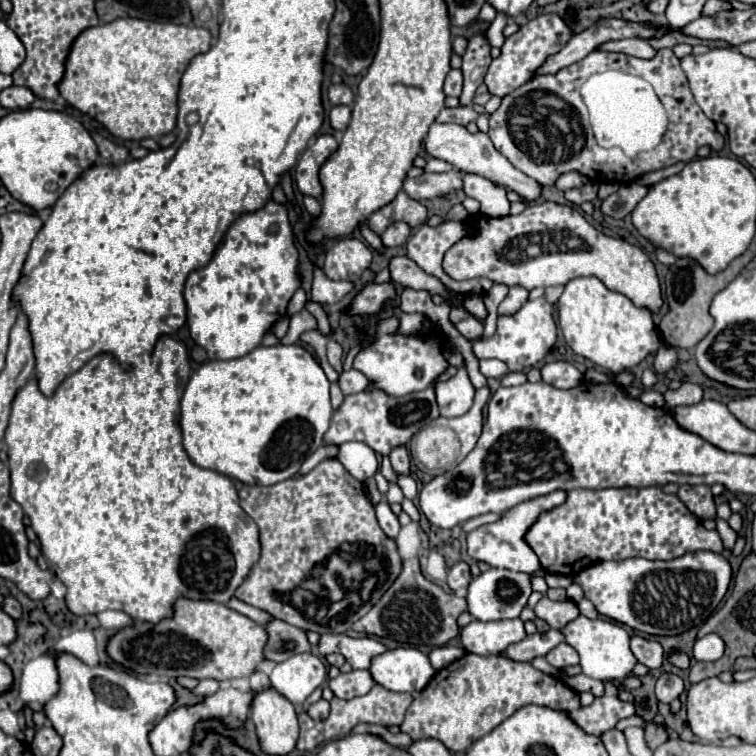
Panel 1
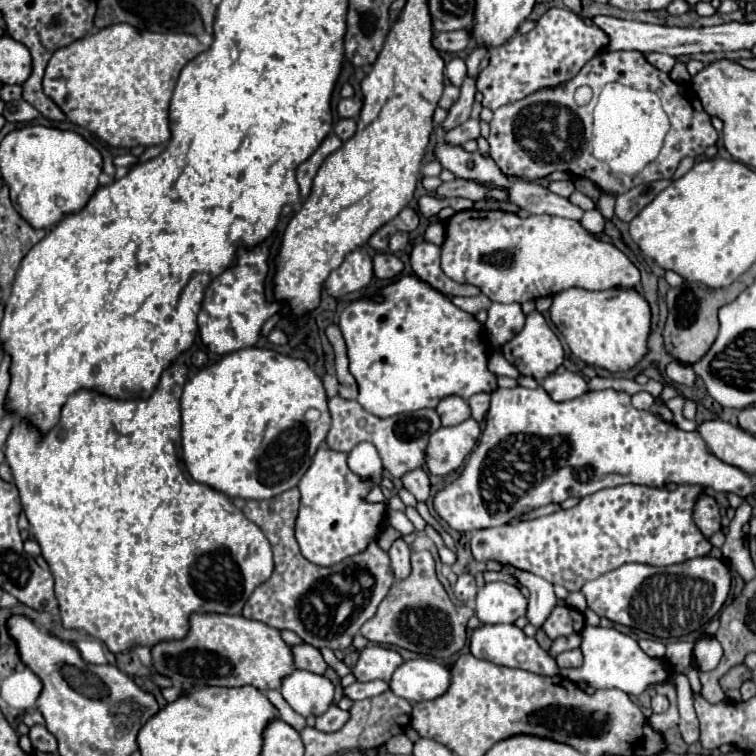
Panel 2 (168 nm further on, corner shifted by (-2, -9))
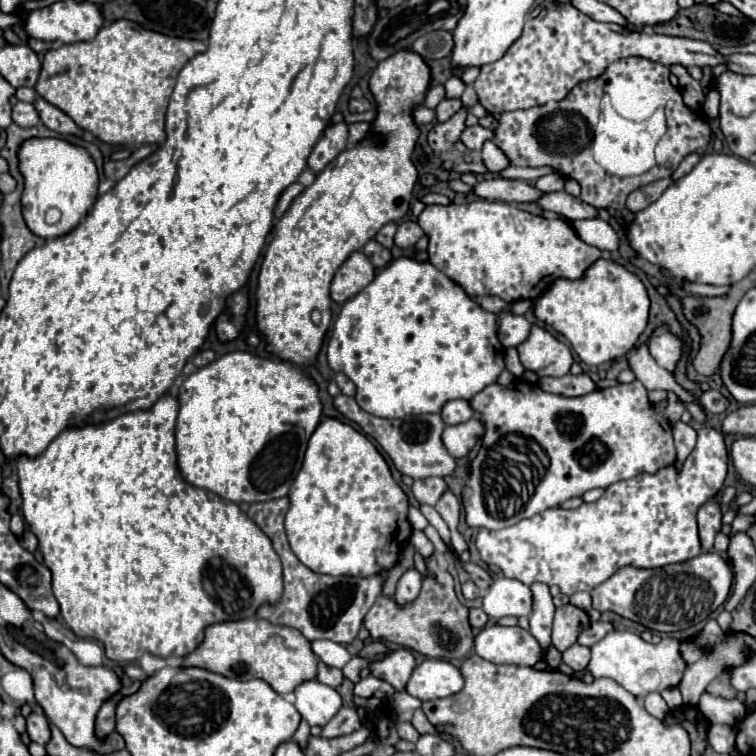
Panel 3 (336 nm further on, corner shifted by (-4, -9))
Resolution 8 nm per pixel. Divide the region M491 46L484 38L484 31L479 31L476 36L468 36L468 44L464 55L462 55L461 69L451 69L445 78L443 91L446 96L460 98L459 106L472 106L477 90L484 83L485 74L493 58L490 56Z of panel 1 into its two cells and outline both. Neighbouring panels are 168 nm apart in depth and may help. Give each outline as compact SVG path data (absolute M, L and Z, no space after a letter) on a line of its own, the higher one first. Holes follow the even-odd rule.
M484 31L476 36L468 36L468 44L462 55L461 72L463 74L463 87L460 93L459 106L472 106L477 90L484 83L485 74L493 58L490 56L491 46L484 38Z
M451 69L448 71L448 75L445 78L443 84L443 91L446 96L459 97L462 93L463 87L463 74L461 69Z

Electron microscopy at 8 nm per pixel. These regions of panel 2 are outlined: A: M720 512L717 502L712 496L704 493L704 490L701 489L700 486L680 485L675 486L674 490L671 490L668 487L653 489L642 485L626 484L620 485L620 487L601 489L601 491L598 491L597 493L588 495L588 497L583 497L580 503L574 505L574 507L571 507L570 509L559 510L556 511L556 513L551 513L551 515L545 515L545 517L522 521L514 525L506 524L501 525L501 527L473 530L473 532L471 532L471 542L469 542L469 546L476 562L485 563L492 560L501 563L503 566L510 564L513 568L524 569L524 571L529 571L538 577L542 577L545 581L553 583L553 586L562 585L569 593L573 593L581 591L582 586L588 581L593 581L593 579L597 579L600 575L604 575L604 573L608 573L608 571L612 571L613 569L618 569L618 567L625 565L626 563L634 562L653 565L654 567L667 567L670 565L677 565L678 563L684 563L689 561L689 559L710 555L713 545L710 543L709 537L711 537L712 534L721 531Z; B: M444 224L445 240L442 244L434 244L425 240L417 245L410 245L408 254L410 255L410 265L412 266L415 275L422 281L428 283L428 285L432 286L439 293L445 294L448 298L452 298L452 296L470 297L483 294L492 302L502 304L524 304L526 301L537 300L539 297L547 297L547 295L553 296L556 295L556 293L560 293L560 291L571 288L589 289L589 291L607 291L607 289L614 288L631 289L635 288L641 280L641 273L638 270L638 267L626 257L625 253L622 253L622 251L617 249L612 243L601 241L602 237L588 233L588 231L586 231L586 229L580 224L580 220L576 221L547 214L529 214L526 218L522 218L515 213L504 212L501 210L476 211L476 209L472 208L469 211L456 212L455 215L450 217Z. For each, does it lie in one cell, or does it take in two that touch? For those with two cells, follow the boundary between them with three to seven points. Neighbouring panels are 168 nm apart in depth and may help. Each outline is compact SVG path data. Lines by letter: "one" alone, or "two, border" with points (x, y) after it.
A: two, border (702, 489), (694, 501), (692, 519), (697, 528), (708, 538)
B: two, border (440, 245), (441, 270), (456, 282), (473, 284), (481, 293)

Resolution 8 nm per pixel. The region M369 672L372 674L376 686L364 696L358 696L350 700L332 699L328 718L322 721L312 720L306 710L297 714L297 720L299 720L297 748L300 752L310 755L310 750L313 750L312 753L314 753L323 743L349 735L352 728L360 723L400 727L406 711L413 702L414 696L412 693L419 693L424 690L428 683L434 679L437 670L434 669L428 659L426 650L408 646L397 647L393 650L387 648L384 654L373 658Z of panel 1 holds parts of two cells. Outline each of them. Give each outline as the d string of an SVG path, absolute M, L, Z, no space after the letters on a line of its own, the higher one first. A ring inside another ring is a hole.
M397 647L392 649L387 648L384 654L373 658L373 663L370 665L370 674L374 681L391 692L399 693L419 693L424 690L428 683L434 679L437 670L434 669L426 650L417 647Z
M376 683L376 686L370 692L364 694L364 696L358 696L350 700L332 699L330 701L330 714L328 718L322 721L312 720L306 710L300 712L300 714L297 714L297 720L299 720L297 748L300 752L310 755L310 750L313 750L312 753L314 753L323 743L349 735L352 728L360 723L400 727L405 718L406 711L413 702L413 697L411 693L391 692L391 690L387 690L384 686Z

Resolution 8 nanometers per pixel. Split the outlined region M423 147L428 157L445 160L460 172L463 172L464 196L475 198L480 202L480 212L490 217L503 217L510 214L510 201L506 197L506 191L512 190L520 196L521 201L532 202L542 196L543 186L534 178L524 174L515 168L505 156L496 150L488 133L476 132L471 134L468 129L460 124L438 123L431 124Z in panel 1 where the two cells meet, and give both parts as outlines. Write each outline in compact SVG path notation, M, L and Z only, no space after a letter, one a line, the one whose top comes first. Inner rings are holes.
M434 121L425 140L423 140L423 147L428 157L445 160L446 163L453 166L453 169L463 172L463 174L483 176L504 189L516 192L520 196L521 201L532 202L542 196L543 186L534 178L530 178L530 176L515 168L505 156L502 156L496 150L488 133L479 131L476 134L471 134L468 129L460 126L460 124L438 123Z
M463 174L464 196L480 202L480 212L490 217L503 217L510 214L510 201L506 197L507 189L494 182L474 174Z

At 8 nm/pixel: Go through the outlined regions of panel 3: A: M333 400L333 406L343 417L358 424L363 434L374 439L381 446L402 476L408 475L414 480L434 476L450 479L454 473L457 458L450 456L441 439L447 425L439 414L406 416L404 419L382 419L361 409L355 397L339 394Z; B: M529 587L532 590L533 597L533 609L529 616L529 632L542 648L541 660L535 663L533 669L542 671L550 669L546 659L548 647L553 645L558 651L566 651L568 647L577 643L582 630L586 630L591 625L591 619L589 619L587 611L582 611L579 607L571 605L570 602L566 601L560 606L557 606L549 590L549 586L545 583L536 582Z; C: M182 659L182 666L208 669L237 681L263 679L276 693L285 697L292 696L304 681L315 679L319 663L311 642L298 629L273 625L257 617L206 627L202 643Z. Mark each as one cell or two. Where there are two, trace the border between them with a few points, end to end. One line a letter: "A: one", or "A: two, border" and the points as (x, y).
A: one
B: two, border (557, 606), (552, 617), (551, 644)
C: one

